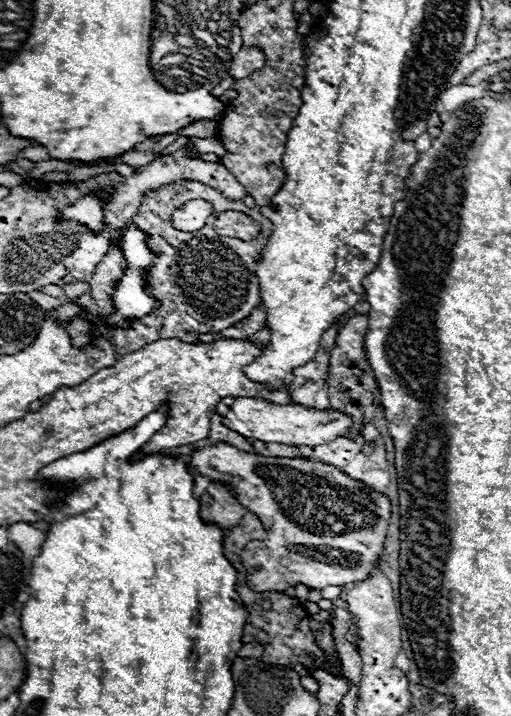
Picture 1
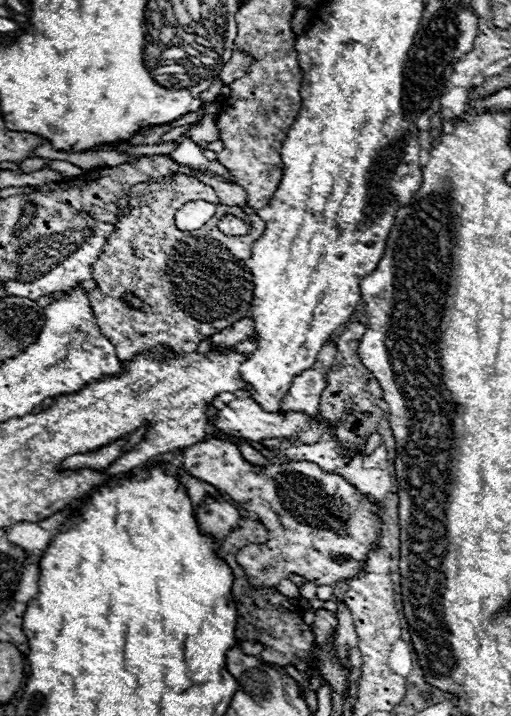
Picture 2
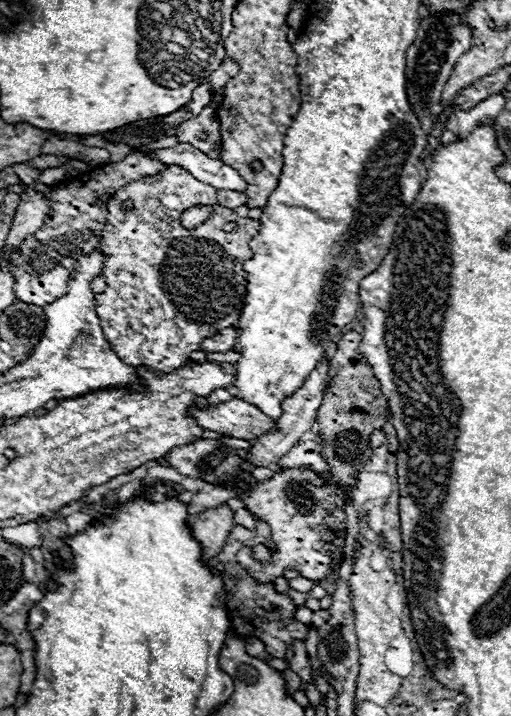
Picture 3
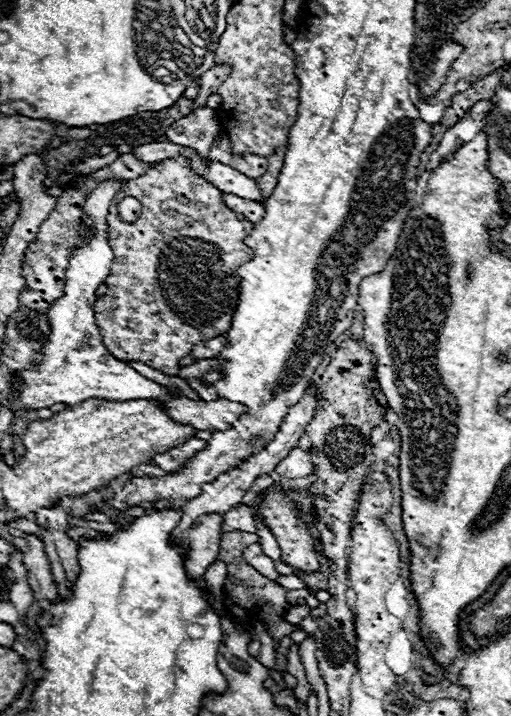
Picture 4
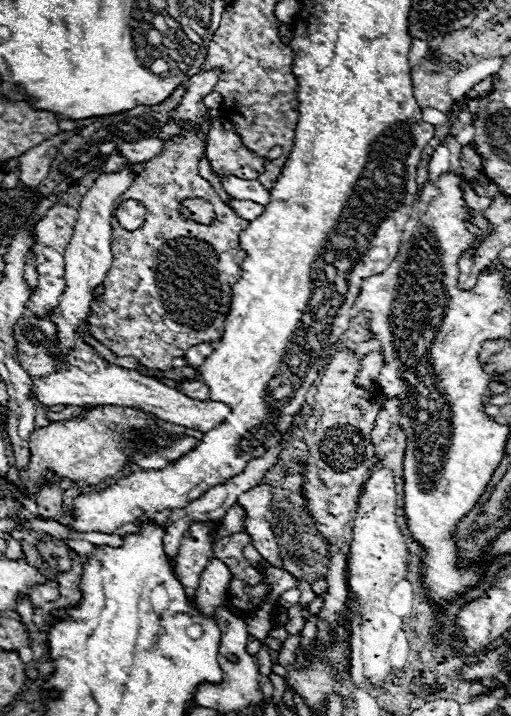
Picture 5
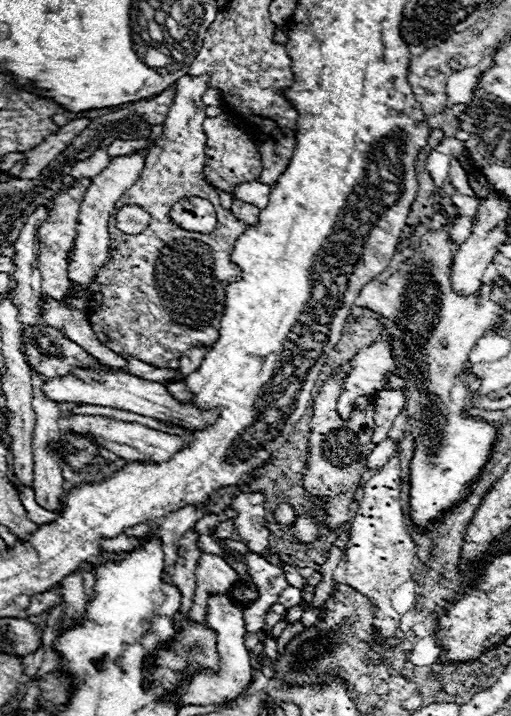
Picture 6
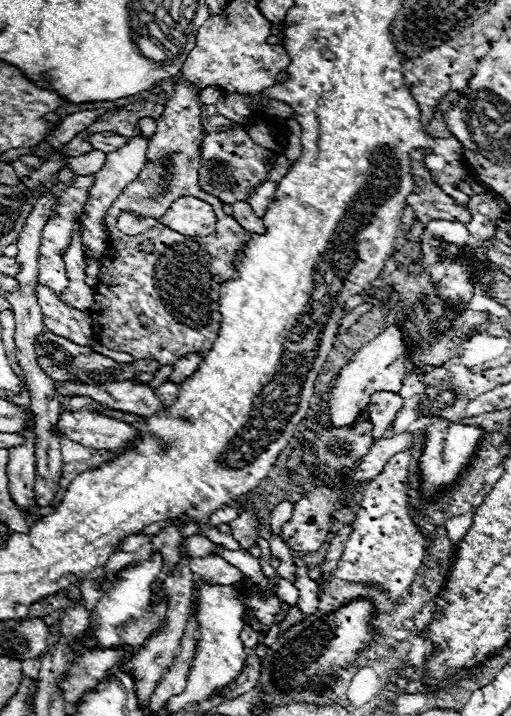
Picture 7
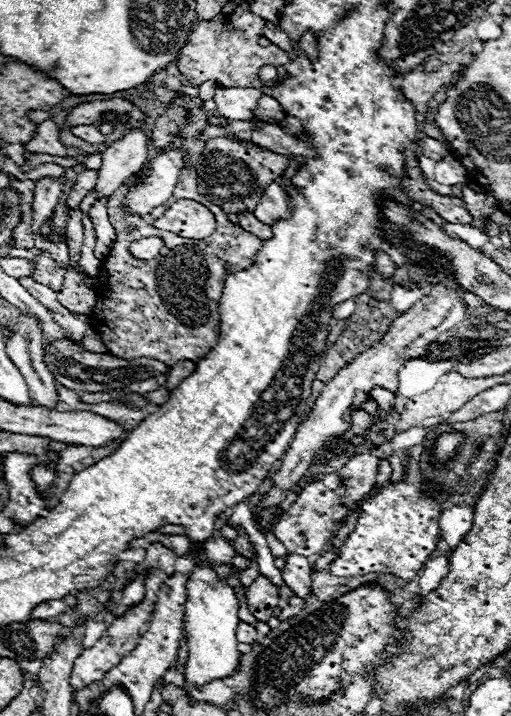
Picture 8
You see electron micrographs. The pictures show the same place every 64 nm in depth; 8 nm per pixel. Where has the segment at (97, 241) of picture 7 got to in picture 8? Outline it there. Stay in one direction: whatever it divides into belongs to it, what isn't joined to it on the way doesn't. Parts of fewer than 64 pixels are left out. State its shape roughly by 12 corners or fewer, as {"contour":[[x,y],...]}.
{"contour":[[134,128],[102,152],[94,186],[108,200],[148,162],[148,136]]}

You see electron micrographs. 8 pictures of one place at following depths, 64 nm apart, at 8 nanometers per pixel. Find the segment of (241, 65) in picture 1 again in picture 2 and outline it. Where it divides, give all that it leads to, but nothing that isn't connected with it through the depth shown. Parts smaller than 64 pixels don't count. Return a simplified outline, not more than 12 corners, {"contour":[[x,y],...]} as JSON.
{"contour":[[234,52],[224,64],[220,80],[230,84],[246,74],[254,56]]}

